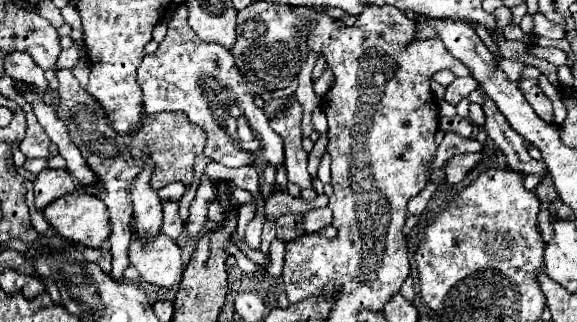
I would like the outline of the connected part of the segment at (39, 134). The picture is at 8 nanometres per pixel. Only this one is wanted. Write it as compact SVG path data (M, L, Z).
M30 112L30 116L26 116L28 122L28 130L24 140L20 142L20 152L26 158L48 158L48 136L44 132L44 128L40 128L40 124L36 122L36 116Z

